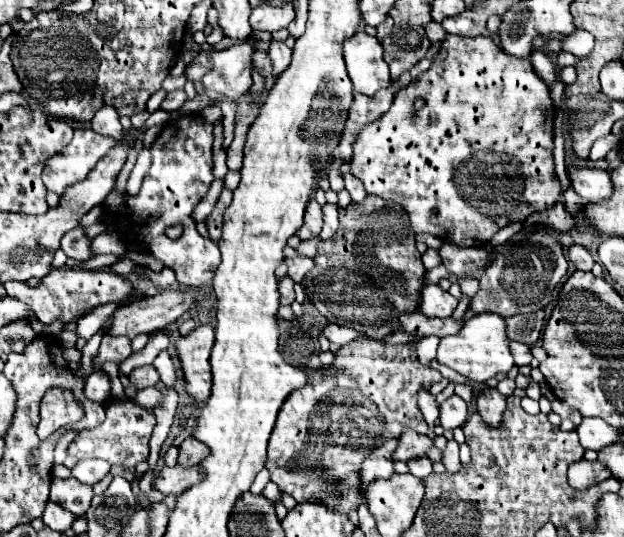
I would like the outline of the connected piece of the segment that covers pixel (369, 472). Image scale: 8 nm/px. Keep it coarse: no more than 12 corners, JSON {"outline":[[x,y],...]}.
{"outline":[[388,439],[364,459],[362,489],[394,475],[392,451],[398,439]]}

